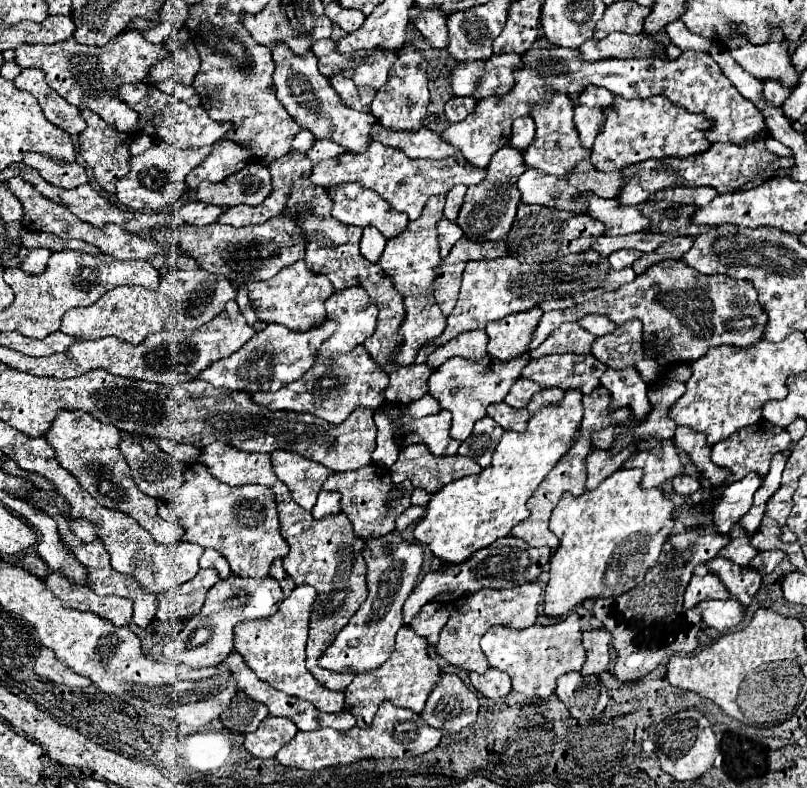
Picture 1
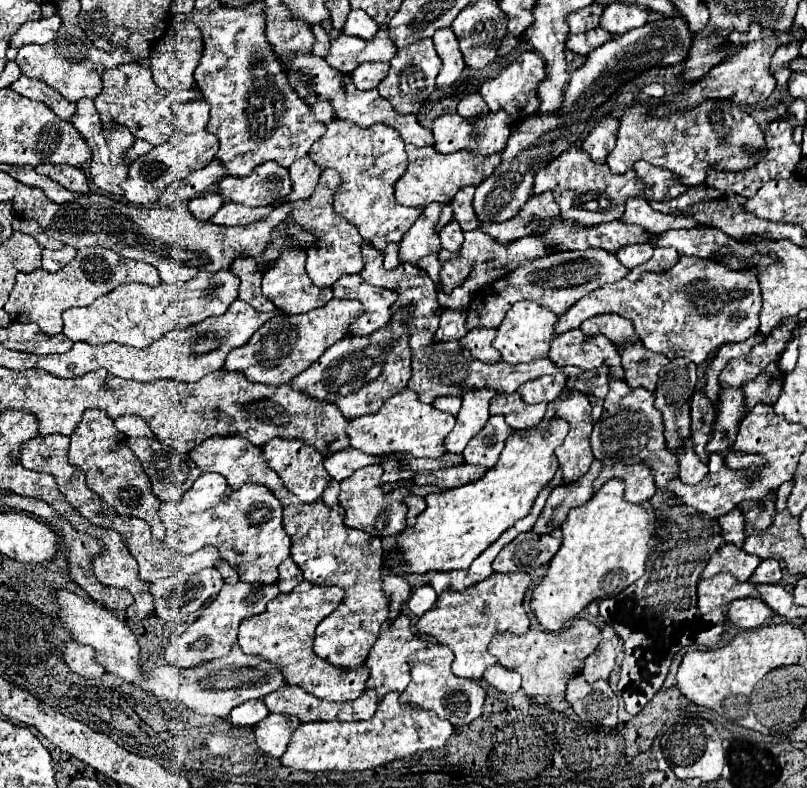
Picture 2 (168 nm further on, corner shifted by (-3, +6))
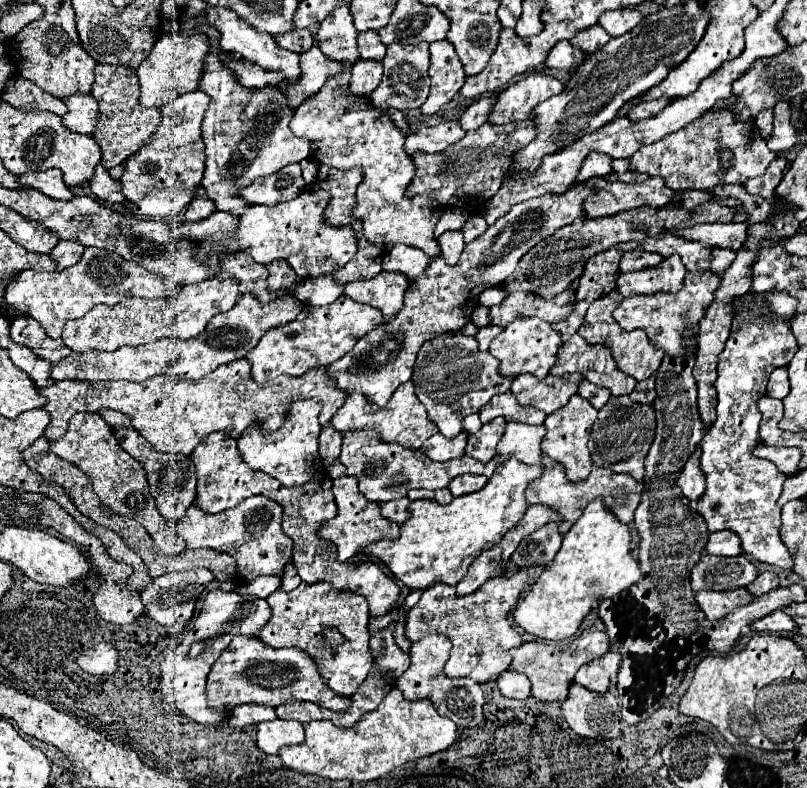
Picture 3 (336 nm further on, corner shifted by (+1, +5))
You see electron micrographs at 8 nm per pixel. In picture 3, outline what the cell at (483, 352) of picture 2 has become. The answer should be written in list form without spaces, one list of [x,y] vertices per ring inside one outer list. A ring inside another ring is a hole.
[[[487,326],[487,328],[479,328],[477,334],[475,334],[475,340],[479,342],[479,350],[481,352],[487,352],[489,350],[489,344],[491,340],[501,332],[499,326]]]

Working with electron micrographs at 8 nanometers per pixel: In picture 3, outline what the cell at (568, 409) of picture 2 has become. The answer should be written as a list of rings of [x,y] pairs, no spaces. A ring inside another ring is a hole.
[[[579,394],[571,396],[571,400],[563,408],[559,408],[557,412],[553,412],[545,418],[547,434],[543,438],[541,448],[553,460],[557,460],[559,464],[565,466],[567,478],[573,480],[573,482],[581,482],[591,474],[593,464],[591,464],[589,450],[587,450],[587,440],[589,440],[589,432],[591,432],[591,426],[593,426],[595,420],[597,420],[597,410]]]

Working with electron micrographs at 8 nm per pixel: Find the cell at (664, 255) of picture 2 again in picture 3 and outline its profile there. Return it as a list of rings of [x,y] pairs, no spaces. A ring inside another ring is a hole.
[[[667,256],[663,258],[663,264],[659,264],[659,268],[643,268],[643,272],[621,272],[617,276],[617,288],[623,296],[629,296],[633,292],[637,294],[655,294],[655,292],[677,292],[681,288],[685,276],[685,266],[681,262],[681,256]]]

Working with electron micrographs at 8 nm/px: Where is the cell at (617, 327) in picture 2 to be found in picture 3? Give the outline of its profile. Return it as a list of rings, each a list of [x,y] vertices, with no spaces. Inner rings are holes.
[[[603,298],[595,300],[589,306],[589,310],[585,314],[585,320],[583,320],[583,324],[579,326],[577,332],[589,344],[603,344],[603,346],[607,346],[611,350],[611,354],[613,354],[613,358],[615,358],[615,362],[617,362],[621,372],[633,376],[635,380],[645,380],[645,378],[649,378],[651,374],[657,372],[657,368],[659,368],[659,364],[661,364],[665,354],[661,350],[657,350],[657,348],[651,348],[651,342],[649,342],[645,332],[641,332],[641,330],[627,332],[627,330],[619,328],[619,324],[615,324],[615,320],[611,316],[611,310],[615,310],[615,306],[617,306],[617,302],[611,302],[611,300],[603,300]]]

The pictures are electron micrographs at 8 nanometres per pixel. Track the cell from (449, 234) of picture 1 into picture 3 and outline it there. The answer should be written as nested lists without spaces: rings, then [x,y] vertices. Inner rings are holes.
[[[461,230],[443,232],[437,242],[439,242],[439,246],[441,246],[441,256],[445,258],[445,262],[447,262],[447,264],[457,264],[457,262],[459,262],[459,256],[461,256],[461,252],[463,252],[463,248],[465,248]]]

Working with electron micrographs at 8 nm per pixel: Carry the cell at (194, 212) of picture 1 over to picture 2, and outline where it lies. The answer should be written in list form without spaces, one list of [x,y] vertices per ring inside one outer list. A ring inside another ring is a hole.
[[[203,193],[189,201],[189,211],[195,219],[209,221],[211,215],[215,215],[215,211],[219,211],[221,205],[223,205],[223,197],[219,193]]]

